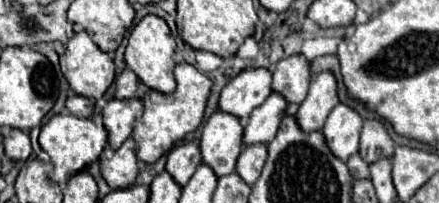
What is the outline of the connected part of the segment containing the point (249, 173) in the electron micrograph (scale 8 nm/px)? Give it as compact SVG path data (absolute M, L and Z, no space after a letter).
M250 145L244 147L238 161L236 161L236 173L244 179L244 183L252 185L266 163L266 145Z

